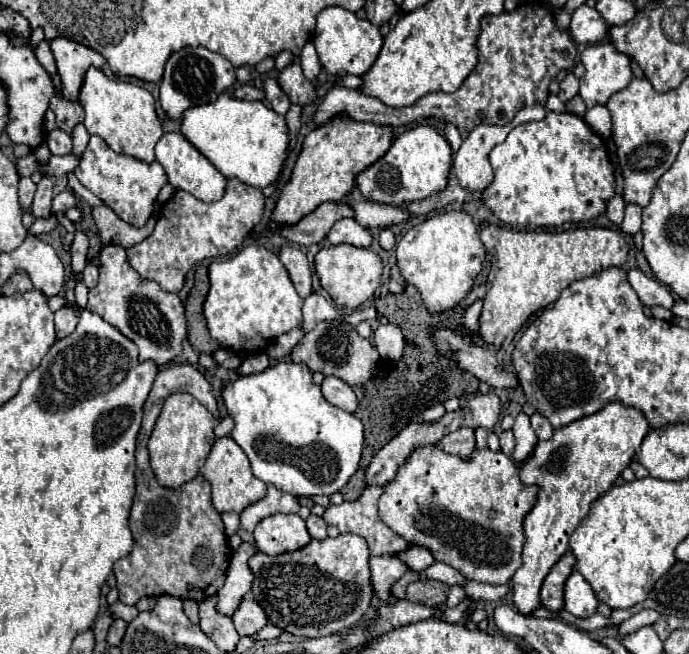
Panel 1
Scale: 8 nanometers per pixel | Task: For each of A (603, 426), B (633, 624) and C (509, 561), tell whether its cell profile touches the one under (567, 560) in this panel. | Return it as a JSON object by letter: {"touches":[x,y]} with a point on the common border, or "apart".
{"A":{"touches":[545,577]},"B":"apart","C":"apart"}

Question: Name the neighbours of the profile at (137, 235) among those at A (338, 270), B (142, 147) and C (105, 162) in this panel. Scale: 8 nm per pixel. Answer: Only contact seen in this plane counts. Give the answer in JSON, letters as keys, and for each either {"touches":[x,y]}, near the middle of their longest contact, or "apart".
{"A":"apart","B":"apart","C":{"touches":[125,220]}}

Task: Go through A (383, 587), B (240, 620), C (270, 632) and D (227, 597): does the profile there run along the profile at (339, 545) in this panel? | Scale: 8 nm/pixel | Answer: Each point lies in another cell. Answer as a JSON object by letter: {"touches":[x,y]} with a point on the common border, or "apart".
{"A":{"touches":[370,572]},"B":{"touches":[263,612]},"C":{"touches":[277,626]},"D":{"touches":[251,572]}}

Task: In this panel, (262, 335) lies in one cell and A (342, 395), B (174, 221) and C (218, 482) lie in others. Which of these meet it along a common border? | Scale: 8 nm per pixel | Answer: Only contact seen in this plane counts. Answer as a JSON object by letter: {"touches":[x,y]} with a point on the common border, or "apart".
{"A":"apart","B":{"touches":[230,255]},"C":"apart"}

